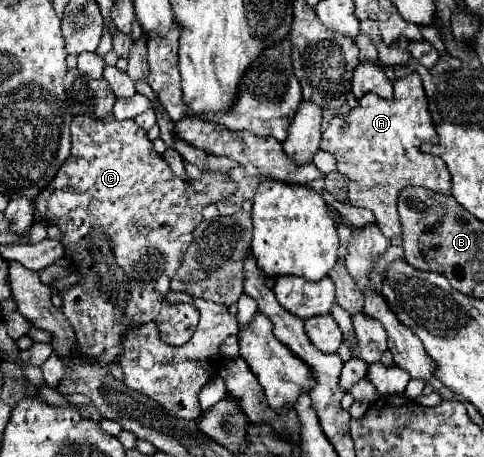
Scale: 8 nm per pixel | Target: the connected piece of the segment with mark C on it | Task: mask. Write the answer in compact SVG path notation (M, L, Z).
M108 114L104 118L90 118L90 116L74 116L72 120L72 152L70 156L66 158L66 162L60 166L58 174L54 176L54 180L40 192L40 196L36 198L36 214L50 222L50 224L56 224L62 232L62 246L64 246L64 256L66 258L72 258L74 262L74 270L80 274L80 280L76 286L72 288L66 288L62 290L62 310L70 322L70 326L76 330L76 336L78 336L78 348L92 360L96 362L100 368L108 368L110 364L118 364L118 352L122 350L122 328L126 328L126 324L144 324L144 322L166 322L166 338L174 338L178 340L178 336L182 334L182 344L186 344L196 326L198 326L198 310L192 306L192 304L166 304L166 294L170 292L170 280L174 276L174 272L178 270L178 264L182 262L182 256L186 254L186 248L190 246L192 242L192 232L194 228L202 222L202 210L208 206L208 204L216 204L228 196L232 196L236 192L236 182L226 174L226 172L214 172L214 170L208 170L208 172L202 172L200 178L196 180L190 180L190 178L180 178L176 176L170 166L166 164L166 160L154 150L152 142L148 140L148 134L146 130L138 128L138 124L134 120L116 120L114 114Z

